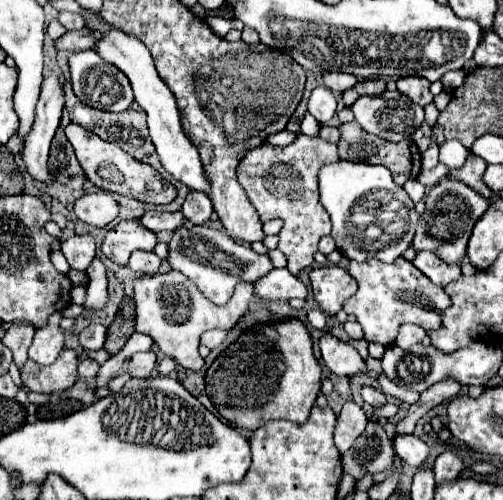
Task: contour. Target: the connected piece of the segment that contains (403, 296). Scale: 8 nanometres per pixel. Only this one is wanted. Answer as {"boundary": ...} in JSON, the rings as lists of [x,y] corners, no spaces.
{"boundary":[[[397,258],[393,264],[375,260],[361,264],[351,262],[349,274],[357,280],[359,290],[343,304],[343,310],[357,318],[369,342],[379,342],[383,346],[393,344],[397,328],[403,322],[417,324],[423,330],[435,330],[441,326],[441,312],[445,312],[451,304],[443,288],[431,286],[431,282],[427,282],[427,278],[423,278],[423,274],[419,274],[419,270],[415,270],[415,266],[405,258]]]}

